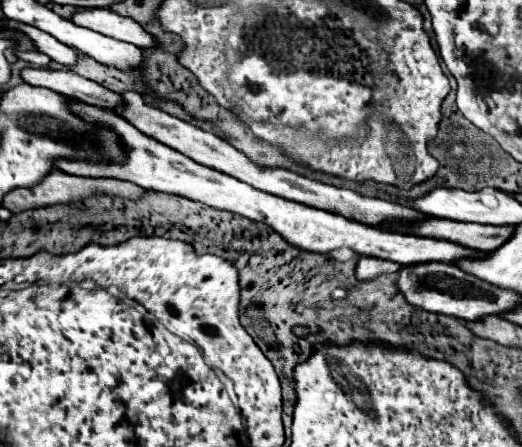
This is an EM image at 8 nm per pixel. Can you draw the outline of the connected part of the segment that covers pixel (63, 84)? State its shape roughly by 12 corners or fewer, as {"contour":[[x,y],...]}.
{"contour":[[24,68],[22,80],[110,110],[118,94],[76,72]]}

